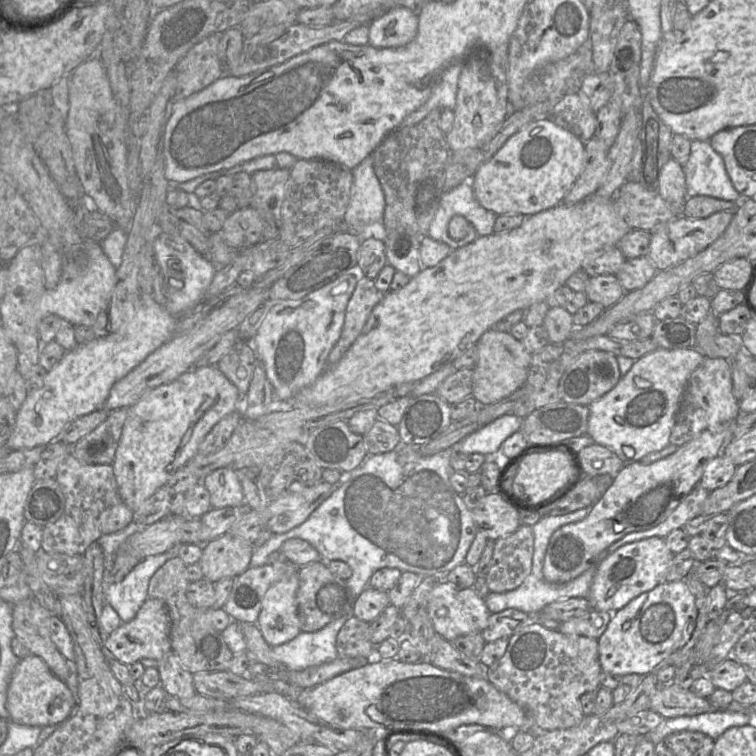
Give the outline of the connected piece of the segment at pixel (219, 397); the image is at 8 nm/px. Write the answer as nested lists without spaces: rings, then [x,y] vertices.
[[[216,367],[191,369],[175,380],[155,387],[128,408],[127,417],[112,463],[118,493],[125,505],[135,512],[141,504],[163,487],[168,479],[191,458],[198,454],[198,446],[212,427],[238,408],[237,388]]]

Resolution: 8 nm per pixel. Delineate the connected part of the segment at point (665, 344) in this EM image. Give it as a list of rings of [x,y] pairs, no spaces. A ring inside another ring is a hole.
[[[681,315],[676,318],[657,321],[651,339],[658,348],[692,348],[695,343],[697,324],[687,321]]]

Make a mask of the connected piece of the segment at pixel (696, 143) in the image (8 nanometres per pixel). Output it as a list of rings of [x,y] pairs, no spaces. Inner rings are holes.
[[[693,140],[691,142],[690,157],[683,169],[686,179],[687,197],[705,195],[739,203],[743,199],[750,199],[743,198],[734,188],[727,174],[724,159],[712,148],[709,141]]]

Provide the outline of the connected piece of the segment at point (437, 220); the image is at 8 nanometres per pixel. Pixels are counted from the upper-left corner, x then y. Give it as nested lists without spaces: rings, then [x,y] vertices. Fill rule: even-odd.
[[[466,177],[463,183],[443,194],[428,234],[425,236],[445,242],[453,250],[457,250],[479,236],[495,233],[494,224],[498,215],[481,206],[472,186],[473,177]],[[455,215],[464,216],[470,222],[469,232],[461,240],[452,239],[448,233],[449,222]]]

